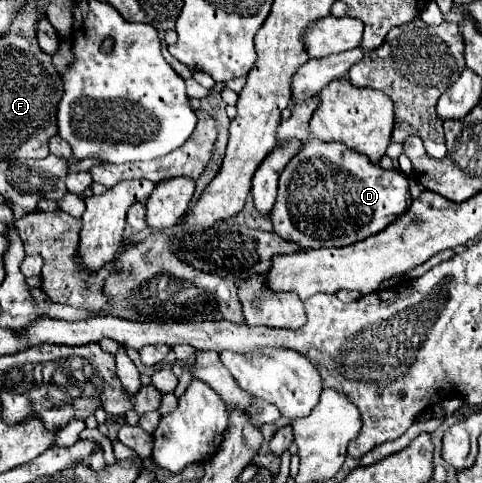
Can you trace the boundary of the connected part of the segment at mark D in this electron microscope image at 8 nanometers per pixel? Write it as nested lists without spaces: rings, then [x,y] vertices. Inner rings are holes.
[[[309,140],[301,154],[297,154],[281,172],[279,178],[279,196],[273,206],[273,230],[281,238],[299,244],[305,250],[311,248],[325,248],[325,246],[349,246],[353,242],[365,240],[373,234],[379,234],[395,222],[399,216],[403,216],[413,198],[409,194],[409,182],[399,170],[383,170],[379,164],[371,164],[369,158],[363,154],[353,154],[353,150],[341,146],[339,142],[317,142]]]

